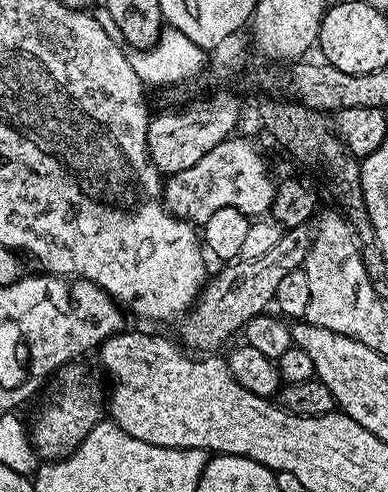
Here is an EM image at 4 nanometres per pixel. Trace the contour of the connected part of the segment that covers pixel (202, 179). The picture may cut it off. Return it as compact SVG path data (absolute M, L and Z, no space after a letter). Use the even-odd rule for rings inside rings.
M230 136L203 160L172 175L163 186L163 206L174 218L190 224L204 224L219 208L239 208L250 216L265 216L273 203L275 182L269 179L265 162L245 138Z

